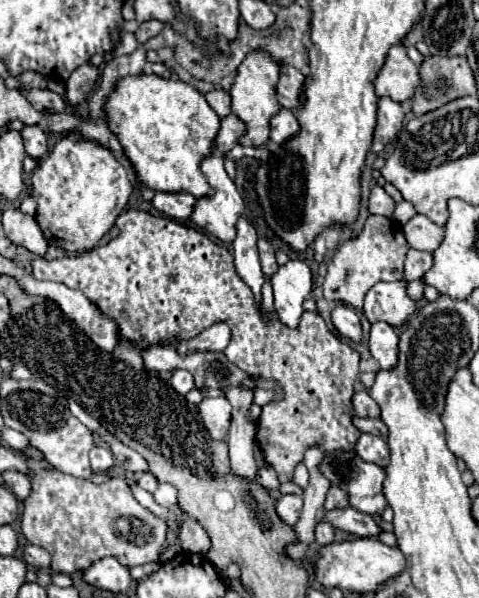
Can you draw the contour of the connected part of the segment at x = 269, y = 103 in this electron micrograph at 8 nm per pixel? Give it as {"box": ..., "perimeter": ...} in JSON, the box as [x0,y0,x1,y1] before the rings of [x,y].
{"box":[229,48,281,146],"perimeter":[[[257,48],[245,56],[241,66],[237,68],[237,78],[233,88],[229,90],[231,94],[231,108],[233,112],[245,122],[247,132],[243,138],[239,138],[239,144],[243,146],[259,146],[269,140],[269,122],[271,118],[281,110],[279,102],[275,100],[275,84],[279,80],[281,66],[269,56],[269,52]]]}

